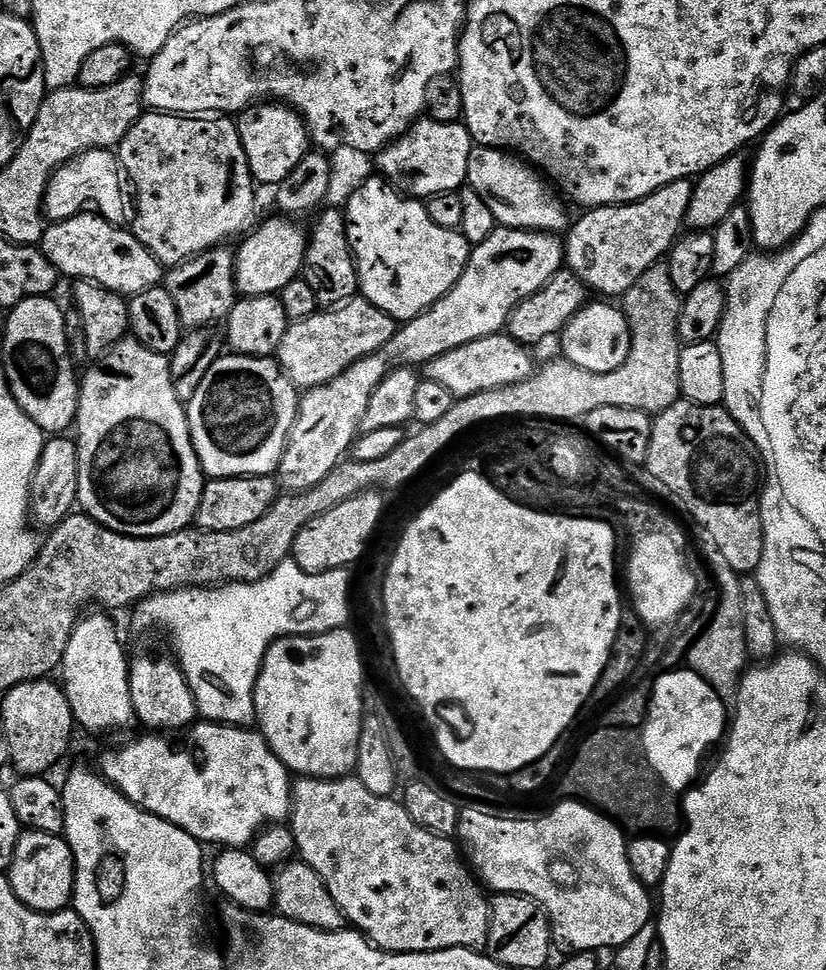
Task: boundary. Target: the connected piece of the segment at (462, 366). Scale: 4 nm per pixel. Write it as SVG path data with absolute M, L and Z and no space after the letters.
M507 334L487 336L481 340L466 342L466 346L458 346L458 350L450 350L434 358L430 363L423 365L422 376L423 379L446 386L446 390L450 390L453 398L482 394L529 380L534 371L534 363L532 364L532 356L528 352L531 351L513 336Z

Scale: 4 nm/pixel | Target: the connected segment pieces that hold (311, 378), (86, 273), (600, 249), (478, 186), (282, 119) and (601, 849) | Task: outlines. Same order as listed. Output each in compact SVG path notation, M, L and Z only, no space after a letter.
M353 298L347 304L317 310L310 318L289 323L280 343L278 363L297 390L320 388L354 366L354 362L386 346L397 327L397 321L369 300Z
M91 210L49 223L38 247L61 277L72 276L73 281L92 280L125 298L142 294L142 290L161 287L166 275L164 265L150 254L150 250L146 250L146 246L142 246L142 242L138 242L131 230L112 224Z
M692 180L670 182L654 190L654 194L636 200L633 204L610 204L585 211L584 217L577 224L575 221L566 232L567 271L575 274L593 293L601 292L604 295L601 297L623 298L630 290L630 286L634 286L634 282L638 282L638 278L642 278L642 274L646 274L646 270L650 270L652 265L661 263L666 253L676 243L681 235L682 225L688 219L693 187Z
M473 147L466 184L476 191L486 206L490 206L490 214L494 214L497 225L553 234L563 233L569 227L565 201L553 191L549 181L531 164L507 150Z
M264 102L255 111L245 111L239 117L238 127L252 179L257 185L281 184L290 174L290 170L294 170L294 166L298 166L298 162L302 162L302 158L310 151L310 137L304 117L283 103Z
M561 807L546 820L524 826L509 826L498 818L483 820L480 814L465 815L458 822L456 836L471 871L489 889L492 887L493 893L527 896L543 908L552 925L552 943L564 954L599 953L600 948L621 948L638 934L638 930L649 927L651 916L653 919L653 897L652 900L648 897L651 896L649 889L638 882L634 874L628 875L628 864L622 857L623 845L618 841L615 829L590 812L583 812L581 807Z

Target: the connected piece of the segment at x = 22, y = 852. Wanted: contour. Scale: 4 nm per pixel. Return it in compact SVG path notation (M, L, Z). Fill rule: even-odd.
M25 831L20 841L16 843L16 849L12 855L12 865L7 868L6 875L12 883L12 889L16 897L27 908L33 908L35 912L63 912L73 903L74 889L76 886L76 864L72 861L72 847L63 836L46 834L45 832Z

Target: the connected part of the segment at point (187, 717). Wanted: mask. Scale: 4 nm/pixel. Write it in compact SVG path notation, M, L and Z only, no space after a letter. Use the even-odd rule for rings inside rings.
M171 655L165 656L135 656L130 660L128 669L130 678L130 698L134 706L134 714L139 723L144 723L145 729L156 734L172 734L179 728L188 730L197 723L198 713L196 699L190 690L188 680L184 677L180 665Z

